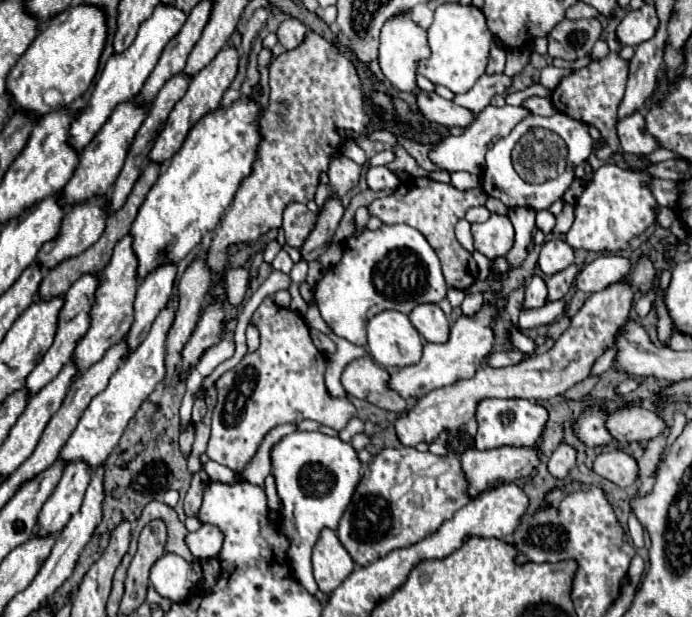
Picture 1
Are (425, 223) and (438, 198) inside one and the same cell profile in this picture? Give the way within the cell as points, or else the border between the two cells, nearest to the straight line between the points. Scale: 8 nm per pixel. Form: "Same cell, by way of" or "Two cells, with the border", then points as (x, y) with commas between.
Same cell, by way of (428, 207)

